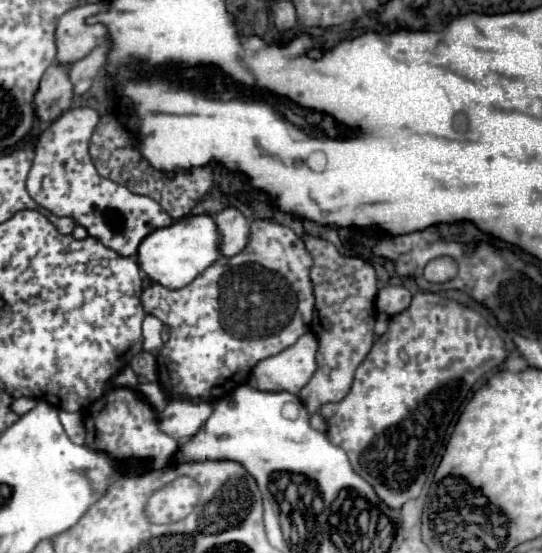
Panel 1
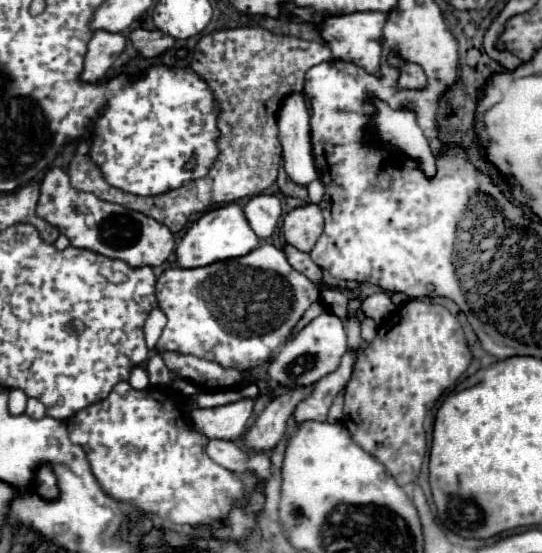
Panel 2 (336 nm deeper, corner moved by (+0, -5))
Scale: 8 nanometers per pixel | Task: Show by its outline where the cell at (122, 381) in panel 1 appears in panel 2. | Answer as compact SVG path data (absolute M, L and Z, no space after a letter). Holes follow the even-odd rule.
M134 367L134 369L130 371L128 383L130 383L134 389L146 389L146 387L148 387L148 373L146 373L146 369Z

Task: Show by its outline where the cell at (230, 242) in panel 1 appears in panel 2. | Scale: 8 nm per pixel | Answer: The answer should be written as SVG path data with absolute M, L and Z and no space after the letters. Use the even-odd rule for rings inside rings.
M256 195L252 197L246 205L246 217L252 225L252 229L256 231L256 235L260 235L260 239L266 239L272 235L272 231L276 229L280 215L282 215L282 205L280 199L276 195Z

